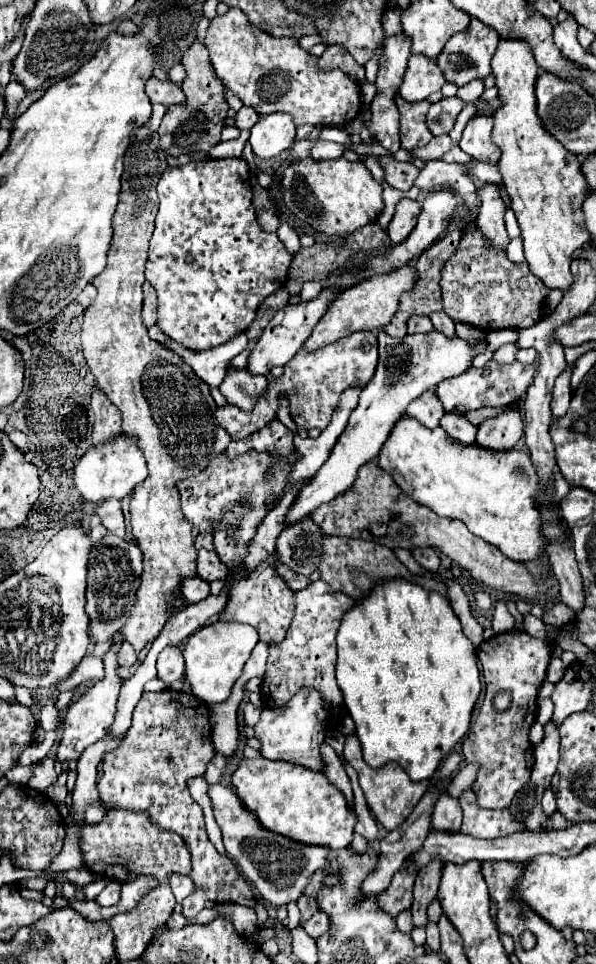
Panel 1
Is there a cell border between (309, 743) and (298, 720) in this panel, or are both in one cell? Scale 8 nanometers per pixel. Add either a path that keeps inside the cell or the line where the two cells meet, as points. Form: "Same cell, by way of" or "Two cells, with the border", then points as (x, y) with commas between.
Same cell, by way of (305, 733)

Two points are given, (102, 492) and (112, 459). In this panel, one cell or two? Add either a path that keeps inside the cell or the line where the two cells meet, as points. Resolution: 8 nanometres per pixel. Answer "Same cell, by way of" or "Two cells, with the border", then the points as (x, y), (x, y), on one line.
Same cell, by way of (109, 476)

